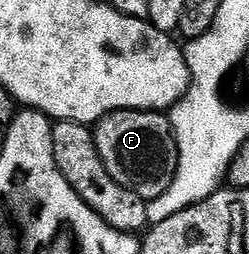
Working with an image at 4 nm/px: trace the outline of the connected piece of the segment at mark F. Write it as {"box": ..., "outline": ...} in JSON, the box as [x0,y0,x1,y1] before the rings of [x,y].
{"box":[93,108,179,202],"outline":[[[125,108],[122,112],[110,112],[94,125],[93,135],[105,170],[109,170],[112,178],[125,186],[125,190],[133,190],[133,194],[148,202],[169,190],[175,177],[175,166],[179,163],[179,151],[170,119],[162,111]]]}

